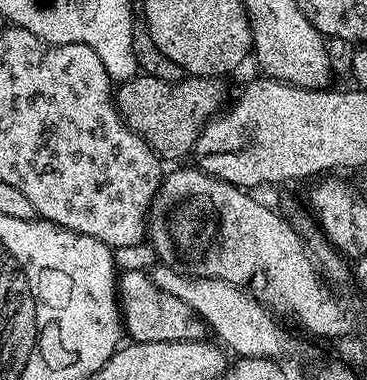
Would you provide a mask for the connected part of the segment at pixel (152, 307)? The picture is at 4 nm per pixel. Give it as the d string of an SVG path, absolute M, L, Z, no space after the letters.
M123 271L118 279L118 306L122 308L122 326L135 343L144 341L196 341L206 339L208 326L179 297L166 293L150 279L146 271Z

